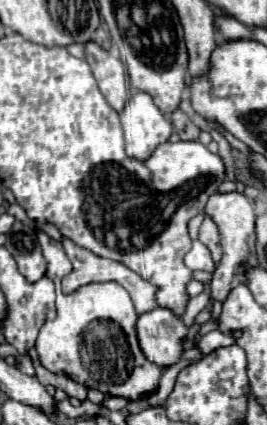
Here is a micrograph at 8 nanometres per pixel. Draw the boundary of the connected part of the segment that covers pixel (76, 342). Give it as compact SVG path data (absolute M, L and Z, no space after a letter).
M42 230L36 232L42 254L48 262L46 274L56 282L56 320L48 320L38 334L36 352L40 362L50 372L66 372L74 382L86 388L96 388L110 396L138 400L144 392L156 390L160 368L146 360L136 340L138 314L130 294L116 282L98 282L80 286L72 294L62 294L60 280L72 270L68 256L58 240L52 240Z

